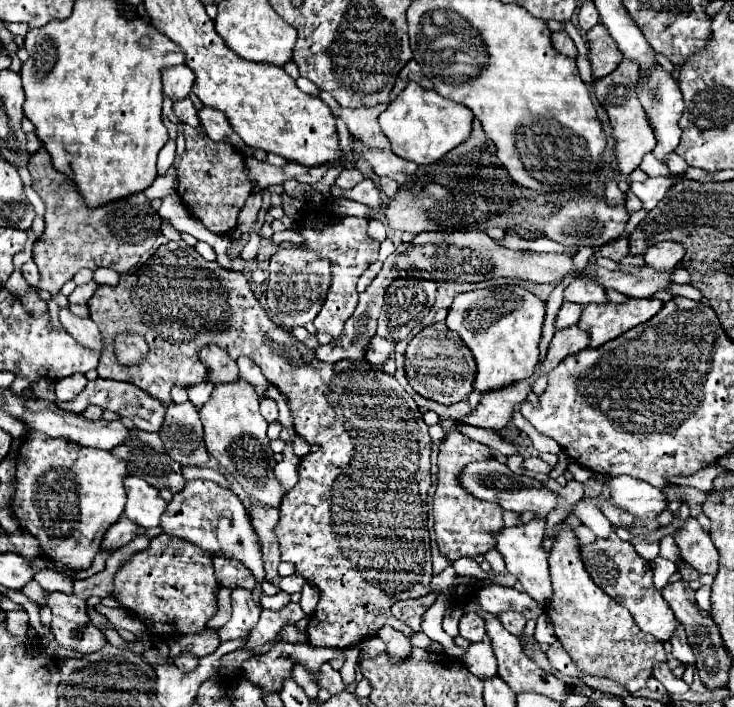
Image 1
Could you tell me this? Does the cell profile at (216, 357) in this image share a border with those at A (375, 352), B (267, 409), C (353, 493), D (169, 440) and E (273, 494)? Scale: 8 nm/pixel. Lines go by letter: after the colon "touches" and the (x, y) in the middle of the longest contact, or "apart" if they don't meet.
A: apart
B: apart
C: touches (206, 365)
D: apart
E: touches (226, 383)

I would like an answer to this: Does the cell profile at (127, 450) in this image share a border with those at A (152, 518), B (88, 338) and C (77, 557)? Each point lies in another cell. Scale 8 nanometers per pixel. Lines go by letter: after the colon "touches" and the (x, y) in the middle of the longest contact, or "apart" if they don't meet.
A: touches (145, 480)
B: apart
C: touches (122, 461)

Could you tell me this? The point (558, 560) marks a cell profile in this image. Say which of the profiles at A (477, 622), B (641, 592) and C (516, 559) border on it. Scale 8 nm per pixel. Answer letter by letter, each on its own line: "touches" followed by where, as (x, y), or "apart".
A: apart
B: touches (615, 599)
C: touches (550, 580)

